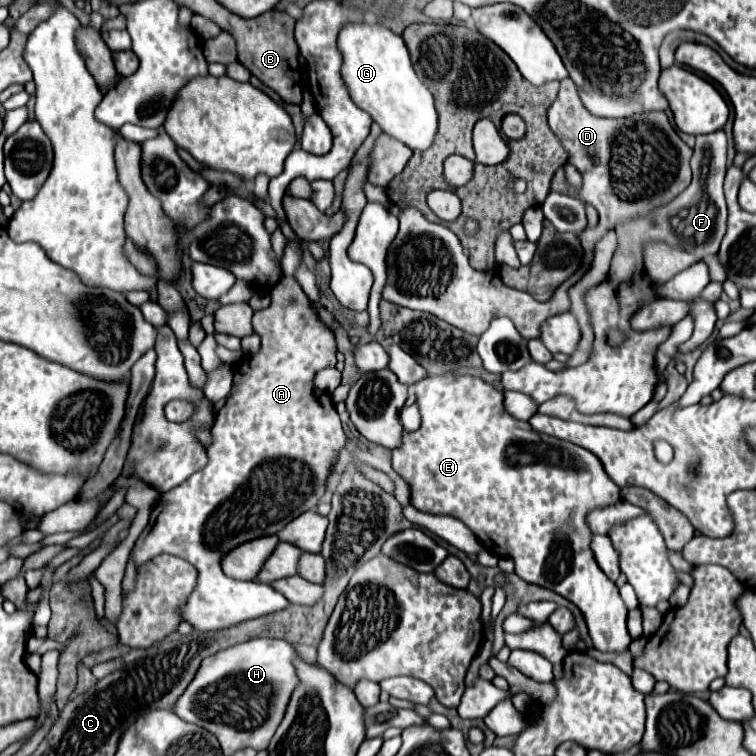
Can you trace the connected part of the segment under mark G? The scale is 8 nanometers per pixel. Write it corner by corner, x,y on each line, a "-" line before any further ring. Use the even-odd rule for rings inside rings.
346,24
338,34
338,48
344,56
344,82
356,106
366,110
384,134
412,150
428,150
436,138
438,114
430,90
412,68
402,36
380,24

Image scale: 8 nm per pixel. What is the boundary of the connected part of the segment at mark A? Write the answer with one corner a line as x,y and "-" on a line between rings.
282,276
282,280
270,292
272,302
268,308
254,312
254,330
262,338
262,350
256,356
244,358
232,366
234,386
224,408
220,408
212,426
212,444
206,448
208,464
194,472
180,486
164,492
156,504
150,524
136,540
132,556
136,566
148,562
158,554
174,554
188,560
198,570
196,590
190,594
184,606
184,620
196,630
212,632
248,622
264,614
286,610
290,602
274,590
270,584
232,580
222,572
224,554
232,548
254,540
258,536
278,534
296,516
316,510
320,496
324,494
326,476
336,460
338,450
346,444
340,416
334,408
332,396
312,386
312,378
318,370
336,366
336,340
334,332
328,330
316,316
314,306
302,292
294,276

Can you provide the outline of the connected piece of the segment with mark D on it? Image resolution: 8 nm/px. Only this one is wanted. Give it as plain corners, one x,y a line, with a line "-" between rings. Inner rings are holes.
564,78
560,84
560,94
548,108
548,124
568,150
568,162
582,172
578,196
586,198
586,202
600,214
598,226
594,230
586,228
580,234
582,246
596,246
608,230
616,228
618,220
646,216
654,208
672,202
690,184
692,148
674,132
664,112
640,112
628,118
600,118
584,108
578,88
570,78
-
610,162
614,162
614,174
-
614,176
620,176
620,198
614,190

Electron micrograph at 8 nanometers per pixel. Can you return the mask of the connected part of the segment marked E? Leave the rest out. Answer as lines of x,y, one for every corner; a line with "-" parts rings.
430,374
430,376
426,376
420,382
414,384
414,392
416,392
416,404
418,404
420,414
422,414
422,426
416,432
404,433
402,444
396,450
392,450
392,468
410,484
412,506
418,508
420,512
448,514
448,516
454,516
454,518
462,520
478,536
480,544
490,554
512,558
514,560
514,572
522,580
526,580
530,584
538,584
538,586
550,588
556,594
560,594
566,600
570,600
572,604
576,604
580,608
580,612
584,614
584,620
588,624
588,632
590,632
590,638
592,638
592,644
594,644
596,650
600,650
600,652
626,652
630,642
632,642
632,638
628,634
628,628
626,628
626,614
628,614
628,610
626,610
626,606
624,606
624,602
622,602
622,598
618,594
616,584
612,580
608,580
608,576
596,566
594,554
590,550
590,536
592,536
592,532
590,532
590,528
586,524
586,514
592,508
596,508
596,506
610,506
610,504
620,500
620,494
618,494
620,488
608,478
602,462
592,452
588,452
582,446
576,446
572,442
564,442
560,438
538,434
536,430
532,430
532,426
528,422
520,422
520,420
512,418
504,410
504,394
494,390
482,378
460,376
460,374

